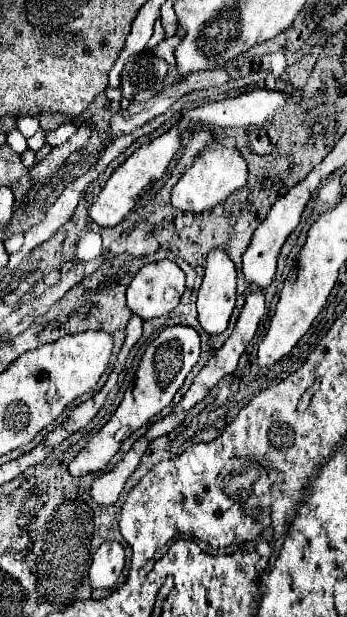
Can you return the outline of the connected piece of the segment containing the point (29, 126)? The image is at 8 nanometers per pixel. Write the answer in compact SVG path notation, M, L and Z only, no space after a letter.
M25 116L18 117L17 121L17 129L24 135L26 139L32 137L39 129L40 124L38 119Z

